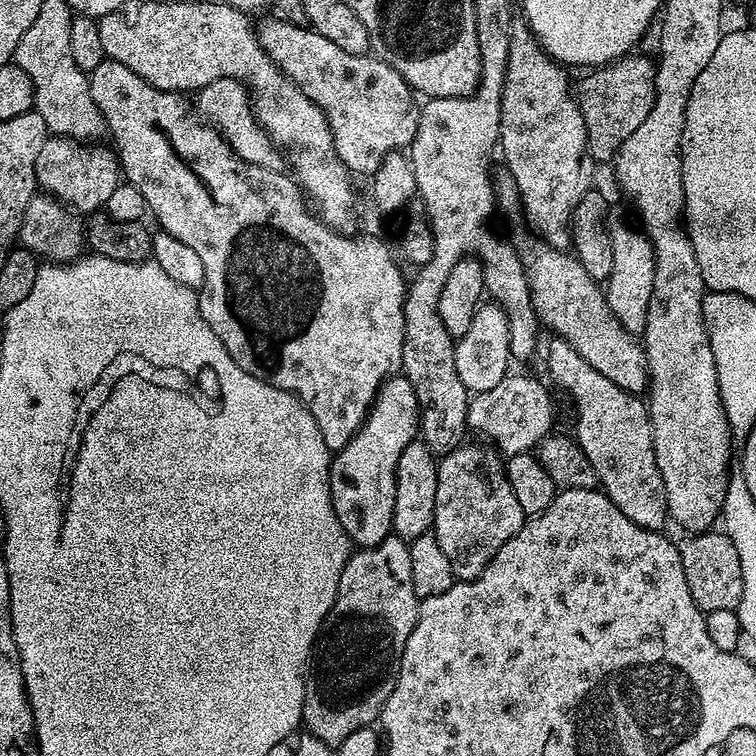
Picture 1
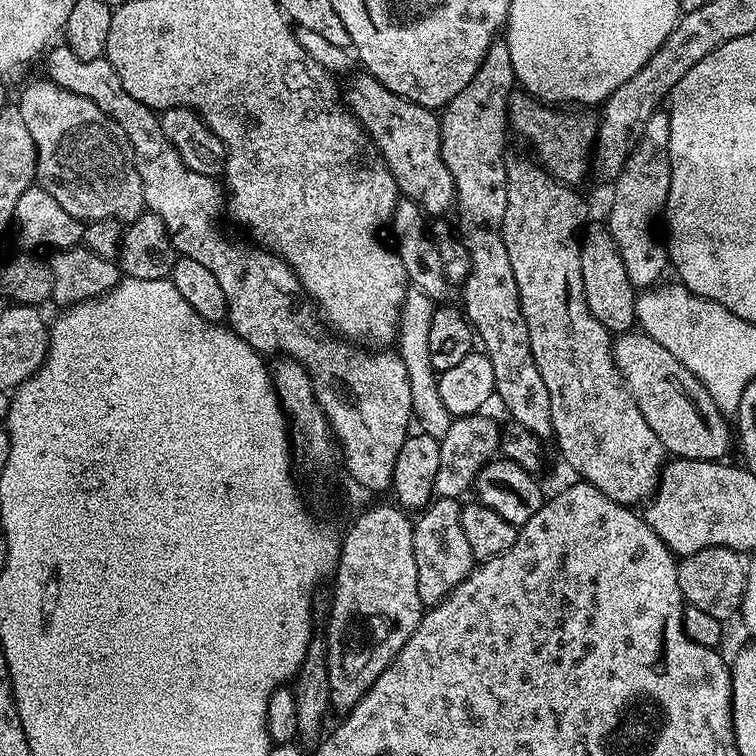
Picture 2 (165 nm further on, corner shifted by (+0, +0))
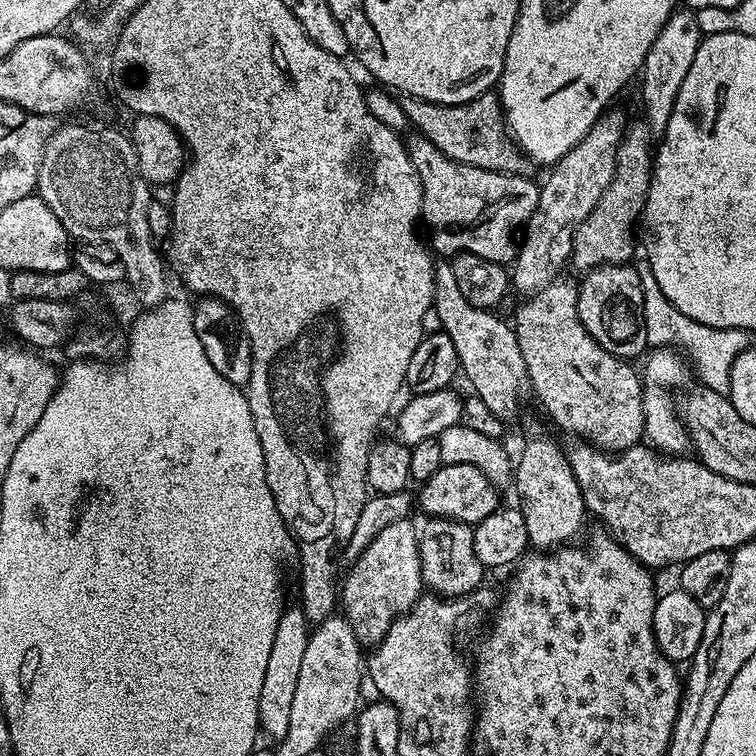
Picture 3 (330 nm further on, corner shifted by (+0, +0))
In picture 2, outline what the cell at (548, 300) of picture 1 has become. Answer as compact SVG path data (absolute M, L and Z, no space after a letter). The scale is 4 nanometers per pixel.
M643 330L619 333L612 341L612 357L624 375L628 393L638 402L642 418L658 434L665 453L681 460L723 461L734 448L734 432L730 420L710 398L706 386L666 346L658 346Z

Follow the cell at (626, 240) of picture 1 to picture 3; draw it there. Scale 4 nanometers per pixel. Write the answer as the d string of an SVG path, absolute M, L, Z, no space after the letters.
M677 10L672 17L658 30L658 38L654 38L654 46L644 59L644 66L638 73L640 80L640 100L644 103L643 123L653 133L663 133L670 122L670 114L674 114L674 98L678 98L678 90L682 90L682 82L690 65L694 63L694 54L698 54L698 46L702 35L696 21L696 13L692 10Z

